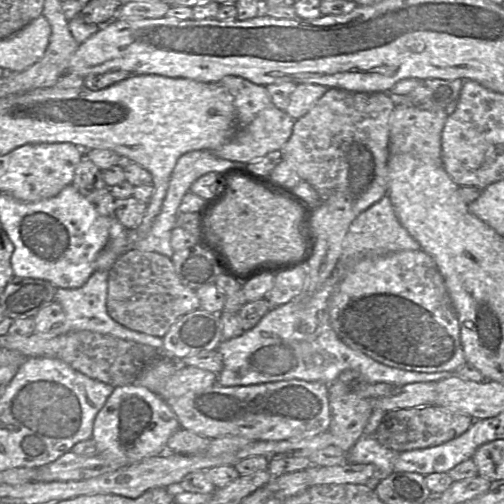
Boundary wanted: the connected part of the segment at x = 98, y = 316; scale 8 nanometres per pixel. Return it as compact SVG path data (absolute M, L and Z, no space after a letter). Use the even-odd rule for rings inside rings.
M96 270L79 288L57 289L54 302L59 303L65 313L65 333L87 330L149 345L162 351L163 338L131 330L109 315L107 311L108 277L109 271Z

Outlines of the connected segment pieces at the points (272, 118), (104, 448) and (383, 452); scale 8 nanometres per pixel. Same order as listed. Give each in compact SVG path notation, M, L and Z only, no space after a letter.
M225 76L219 82L232 96L236 114L236 132L233 138L215 151L222 159L247 164L280 150L289 140L295 120L272 102L265 86L250 82L240 76Z
M132 383L114 388L95 417L92 439L96 443L96 454L122 468L165 453L169 437L180 428L176 414L165 400L149 389Z
M363 435L347 452L348 464L371 464L378 469L377 478L371 478L366 485L375 489L383 478L394 472L394 464L400 452L382 446L374 435Z

